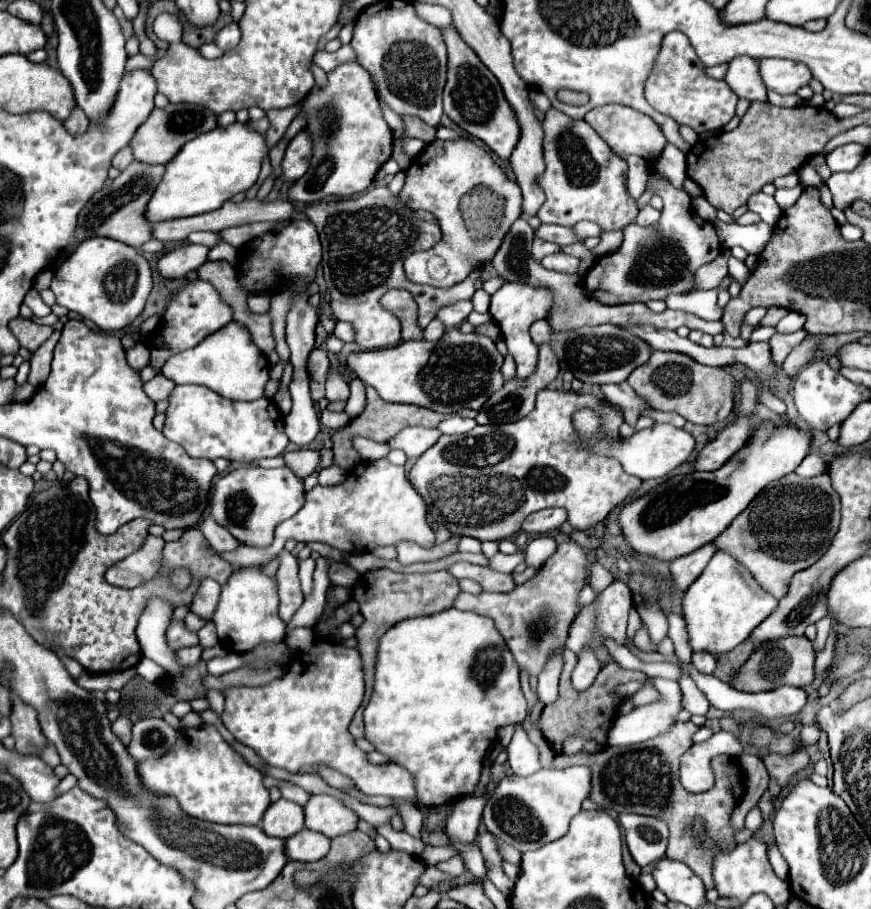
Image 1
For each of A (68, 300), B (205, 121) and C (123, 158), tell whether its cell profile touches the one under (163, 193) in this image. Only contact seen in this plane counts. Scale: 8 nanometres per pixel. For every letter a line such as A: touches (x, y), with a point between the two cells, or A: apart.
A: apart
B: touches (188, 141)
C: apart

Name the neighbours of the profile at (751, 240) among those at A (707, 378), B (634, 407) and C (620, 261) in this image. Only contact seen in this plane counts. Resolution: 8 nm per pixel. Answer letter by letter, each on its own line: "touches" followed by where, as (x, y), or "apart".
A: apart
B: apart
C: touches (718, 236)

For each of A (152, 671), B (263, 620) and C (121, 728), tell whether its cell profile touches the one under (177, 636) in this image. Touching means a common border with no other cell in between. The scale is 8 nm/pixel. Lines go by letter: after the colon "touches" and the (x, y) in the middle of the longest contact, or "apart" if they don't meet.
A: apart
B: apart
C: apart

